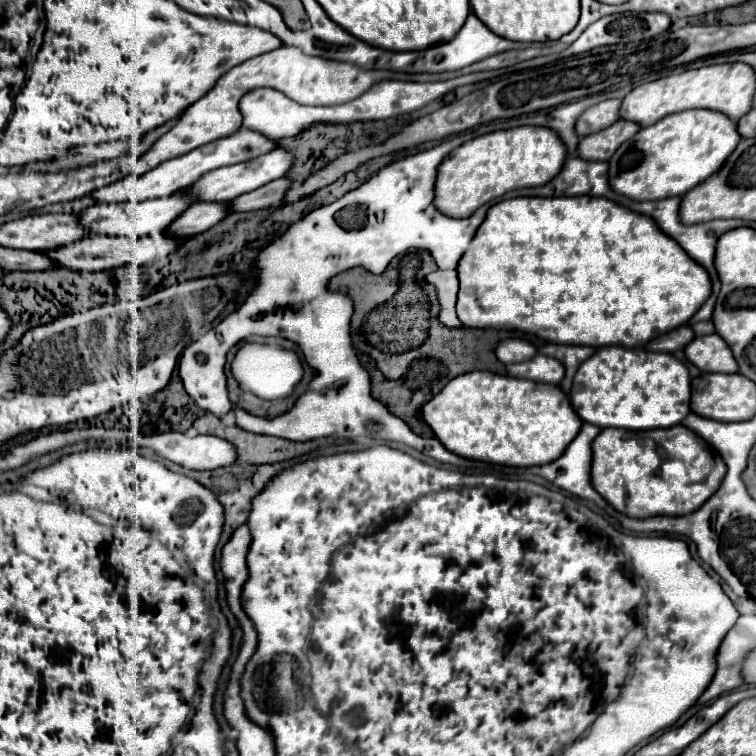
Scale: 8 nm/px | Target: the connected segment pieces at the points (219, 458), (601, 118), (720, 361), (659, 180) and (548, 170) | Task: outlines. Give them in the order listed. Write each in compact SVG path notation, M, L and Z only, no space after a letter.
M158 433L140 437L136 443L144 443L146 449L152 449L162 459L168 459L184 469L216 469L236 461L234 447L214 435L188 437L184 433Z
M608 99L588 107L576 121L576 133L580 137L598 133L620 119L620 99Z
M718 333L696 337L686 347L686 357L704 373L736 373L738 363L730 347L720 339Z
M688 109L668 115L618 147L610 159L610 187L636 201L686 195L724 165L740 139L736 121L720 111Z
M522 125L480 135L462 143L440 165L440 175L436 177L436 209L444 215L468 217L484 203L508 191L548 183L564 167L564 161L566 145L550 127Z

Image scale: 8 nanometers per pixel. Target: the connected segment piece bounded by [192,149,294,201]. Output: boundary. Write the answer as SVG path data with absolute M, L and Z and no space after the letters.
M274 149L266 155L260 155L256 159L250 159L250 161L244 161L244 163L238 163L238 165L230 165L230 167L220 167L220 169L214 169L210 173L206 173L204 177L200 177L192 187L198 195L200 201L232 201L248 191L254 191L274 179L280 179L284 177L290 169L292 169L292 153L288 149Z

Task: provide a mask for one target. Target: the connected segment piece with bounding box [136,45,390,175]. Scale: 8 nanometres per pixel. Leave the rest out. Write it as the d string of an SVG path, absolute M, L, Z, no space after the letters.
M284 45L280 49L274 49L270 53L262 53L258 57L252 57L240 65L234 65L228 69L216 85L196 103L192 103L176 127L172 127L166 135L162 135L160 141L152 145L152 149L138 159L136 173L148 173L150 169L158 167L162 161L180 157L204 143L216 141L220 137L228 137L242 125L242 115L238 109L238 101L244 93L256 89L256 87L274 87L286 93L290 99L302 105L340 105L350 99L356 99L360 93L364 93L372 83L378 83L380 79L390 79L388 71L366 71L352 63L340 63L330 61L324 57L312 57L302 53L298 47Z

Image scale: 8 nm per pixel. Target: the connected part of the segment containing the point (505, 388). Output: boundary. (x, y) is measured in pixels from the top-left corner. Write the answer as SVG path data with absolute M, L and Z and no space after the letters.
M472 371L454 377L432 401L422 407L422 415L444 447L448 447L448 451L474 461L512 467L544 465L552 459L558 459L582 427L582 419L576 415L576 411L572 411L570 399L560 385L534 383L530 379L496 375L490 371Z

